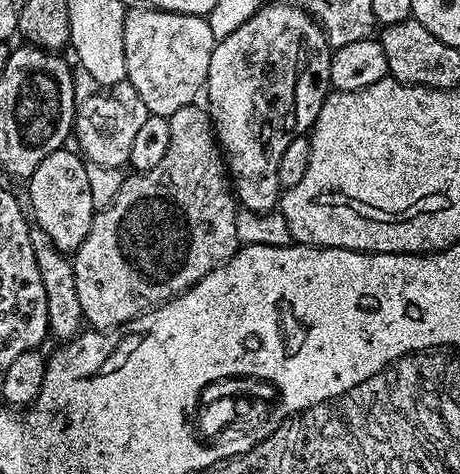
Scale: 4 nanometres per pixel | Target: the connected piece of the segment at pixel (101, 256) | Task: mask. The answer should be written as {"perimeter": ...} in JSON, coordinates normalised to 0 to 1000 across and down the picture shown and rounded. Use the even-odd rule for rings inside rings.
{"perimeter":[[[424,217],[391,226],[391,234],[365,253],[370,283],[357,335],[320,365],[285,363],[237,432],[207,447],[200,479],[191,479],[191,496],[183,496],[183,513],[159,527],[165,631],[174,631],[185,684],[207,696],[280,688],[304,662],[415,610],[522,523],[513,496],[522,441],[496,380],[496,359],[465,287],[465,259],[454,236]]]}

